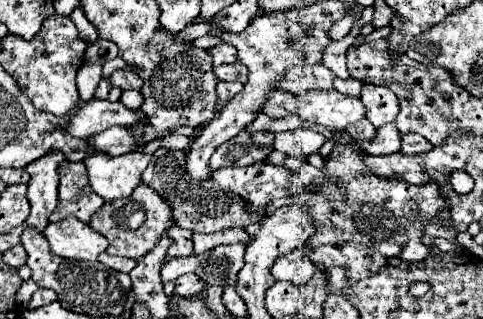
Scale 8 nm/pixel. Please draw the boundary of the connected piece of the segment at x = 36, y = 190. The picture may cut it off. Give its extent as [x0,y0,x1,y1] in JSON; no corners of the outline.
[25,151,65,229]

